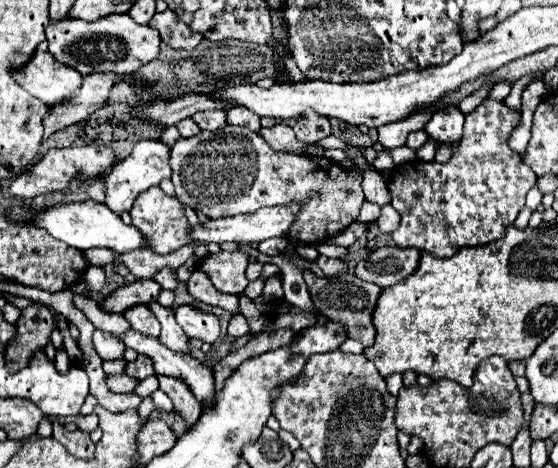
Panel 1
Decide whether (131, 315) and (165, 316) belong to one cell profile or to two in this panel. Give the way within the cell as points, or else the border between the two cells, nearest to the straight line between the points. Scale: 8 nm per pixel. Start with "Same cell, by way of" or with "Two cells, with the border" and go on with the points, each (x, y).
Two cells, with the border (148, 305), (148, 308), (150, 308), (150, 310), (153, 312), (153, 315), (158, 319), (158, 322), (160, 322), (161, 324), (161, 332), (159, 337)

